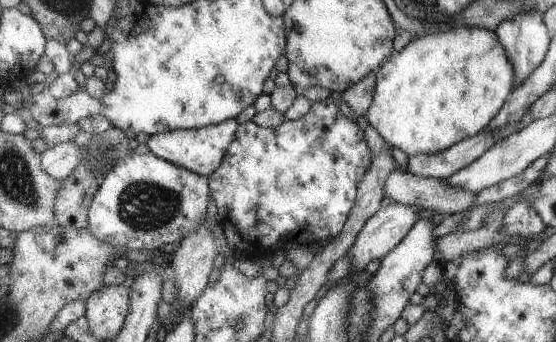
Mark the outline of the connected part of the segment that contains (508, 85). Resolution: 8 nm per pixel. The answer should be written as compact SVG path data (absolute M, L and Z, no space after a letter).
M462 25L413 38L401 51L390 55L377 71L376 79L367 121L391 148L401 149L408 156L433 155L488 127L515 89L516 69L496 31Z

